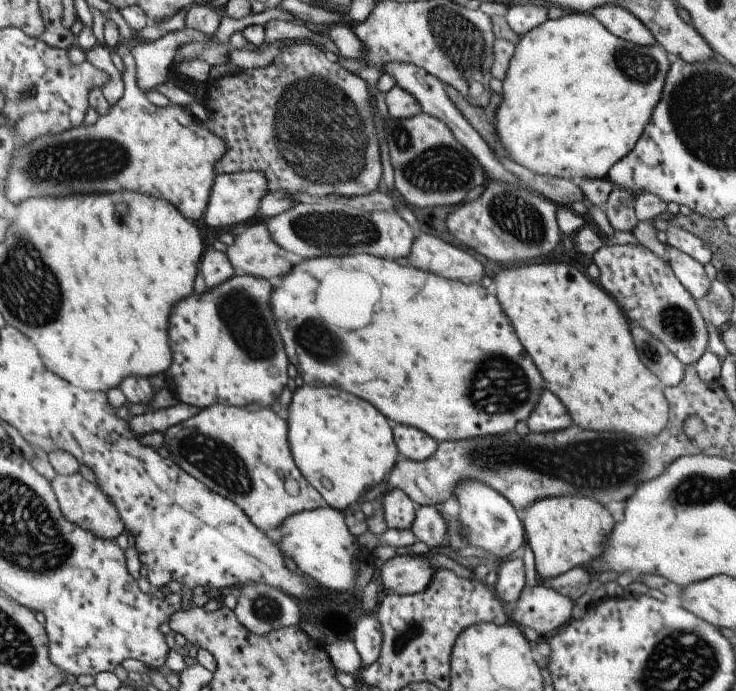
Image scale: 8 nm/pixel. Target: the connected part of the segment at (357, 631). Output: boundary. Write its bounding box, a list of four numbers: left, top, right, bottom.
[351,614,381,666]

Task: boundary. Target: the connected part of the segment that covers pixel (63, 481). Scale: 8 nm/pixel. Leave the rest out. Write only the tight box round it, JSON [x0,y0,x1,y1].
[50,473,125,540]

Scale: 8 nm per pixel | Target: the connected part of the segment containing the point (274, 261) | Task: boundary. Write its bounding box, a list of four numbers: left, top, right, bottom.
[225,221,296,280]

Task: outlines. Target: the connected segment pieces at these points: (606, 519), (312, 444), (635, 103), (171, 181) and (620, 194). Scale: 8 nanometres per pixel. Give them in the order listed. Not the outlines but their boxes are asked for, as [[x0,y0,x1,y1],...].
[[523,496,613,583],[284,384,397,511],[493,13,670,181],[3,40,225,220],[603,189,635,233]]

